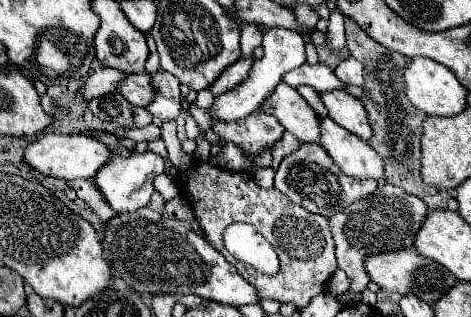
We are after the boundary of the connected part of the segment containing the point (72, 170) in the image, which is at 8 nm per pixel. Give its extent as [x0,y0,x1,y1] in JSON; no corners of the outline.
[23,133,111,181]

